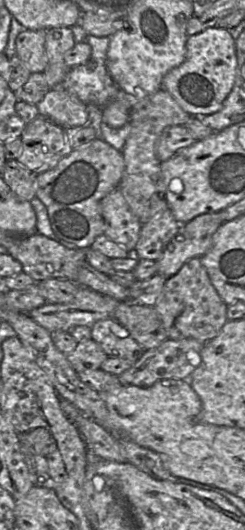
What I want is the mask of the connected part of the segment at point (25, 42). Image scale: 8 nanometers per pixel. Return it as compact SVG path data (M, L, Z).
M23 29L16 39L16 55L31 73L44 72L47 65L45 52L46 30Z

